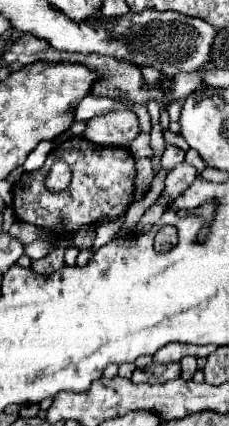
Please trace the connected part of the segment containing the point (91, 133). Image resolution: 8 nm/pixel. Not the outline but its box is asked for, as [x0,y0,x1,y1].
[83,105,139,147]

